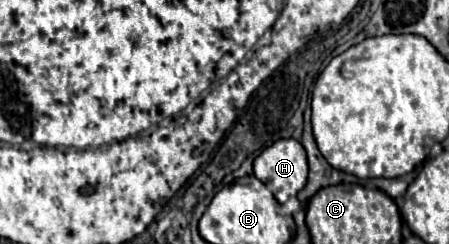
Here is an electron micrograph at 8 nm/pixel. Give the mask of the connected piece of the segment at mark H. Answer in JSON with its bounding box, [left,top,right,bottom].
[254,138,308,204]

